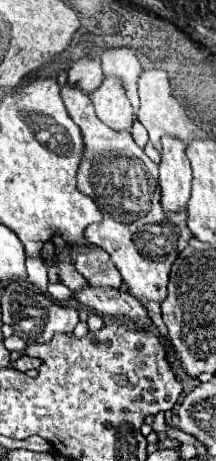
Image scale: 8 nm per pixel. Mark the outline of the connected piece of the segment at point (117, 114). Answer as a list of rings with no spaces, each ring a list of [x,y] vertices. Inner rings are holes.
[[[104,77],[100,87],[90,95],[92,105],[96,109],[98,119],[116,129],[116,131],[130,131],[134,113],[132,105],[126,97],[124,85],[116,77]]]

